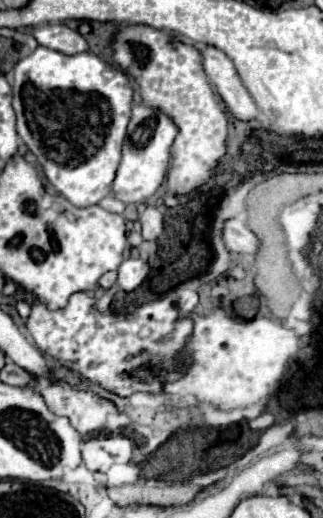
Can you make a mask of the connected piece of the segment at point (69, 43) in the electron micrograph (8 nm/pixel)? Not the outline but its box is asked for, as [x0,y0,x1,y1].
[32,23,88,55]

